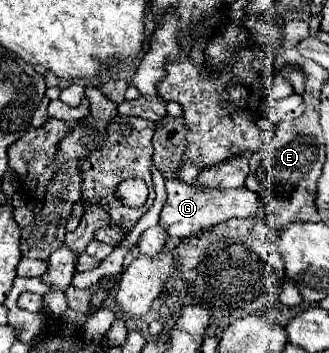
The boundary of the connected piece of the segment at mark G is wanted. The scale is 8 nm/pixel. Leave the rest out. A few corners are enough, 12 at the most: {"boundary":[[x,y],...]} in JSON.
{"boundary":[[167,180],[159,226],[171,240],[265,210],[245,188]]}

